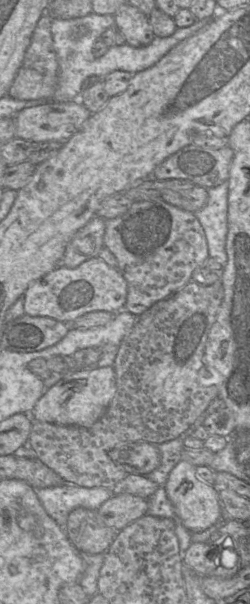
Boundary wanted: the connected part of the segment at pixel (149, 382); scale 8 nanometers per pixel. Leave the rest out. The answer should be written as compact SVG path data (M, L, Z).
M221 279L204 286L188 282L180 290L164 299L165 305L154 314L139 318L130 333L121 342L114 364L116 394L110 406L90 427L59 425L33 421L28 445L37 459L62 477L65 483L82 487L114 488L128 473L117 465L109 453L118 445L137 441L161 444L182 436L209 404L218 398L217 386L203 386L198 382L198 373L203 366L203 356L208 335L214 324L224 298Z

